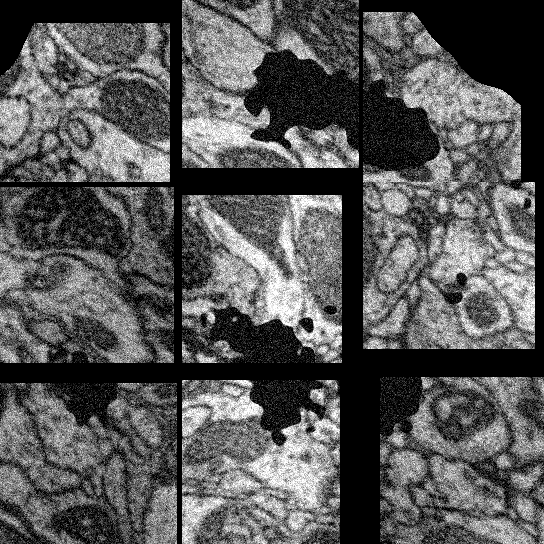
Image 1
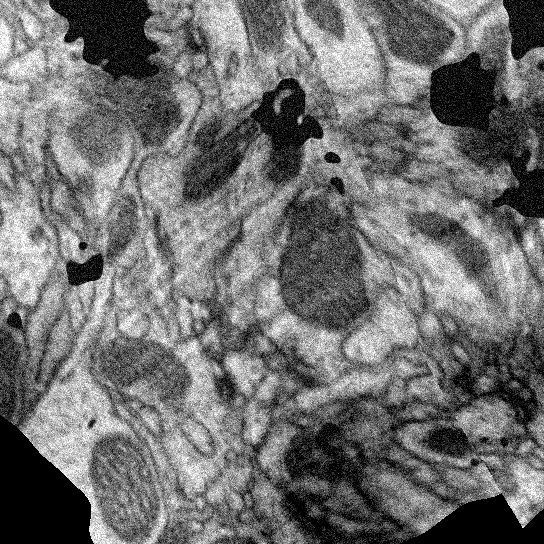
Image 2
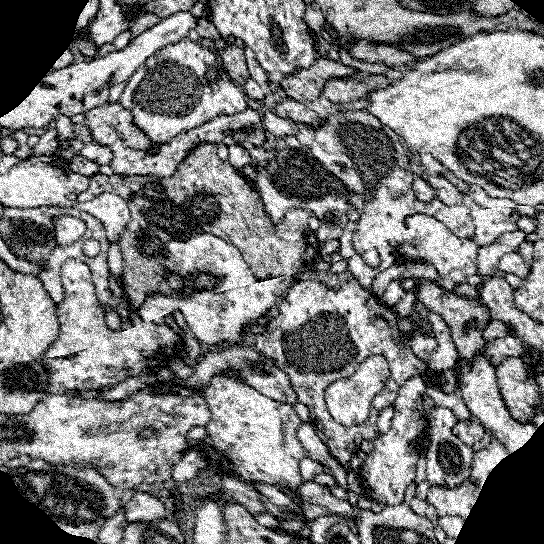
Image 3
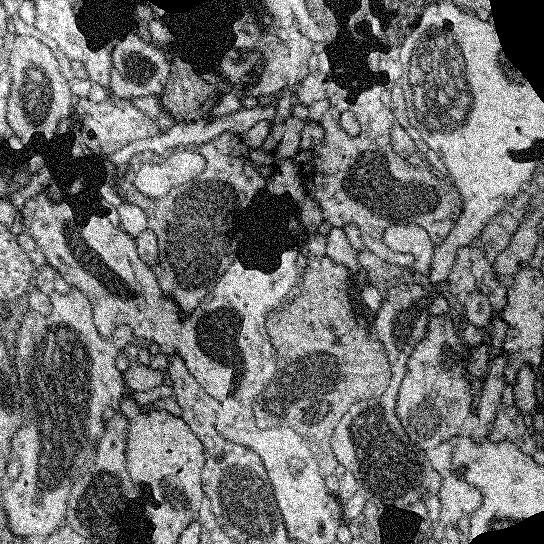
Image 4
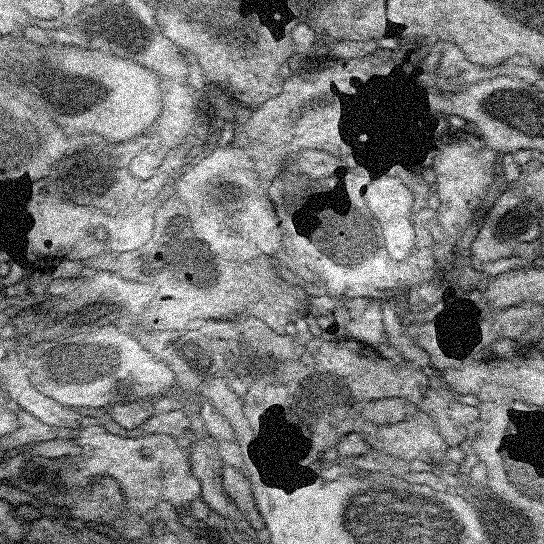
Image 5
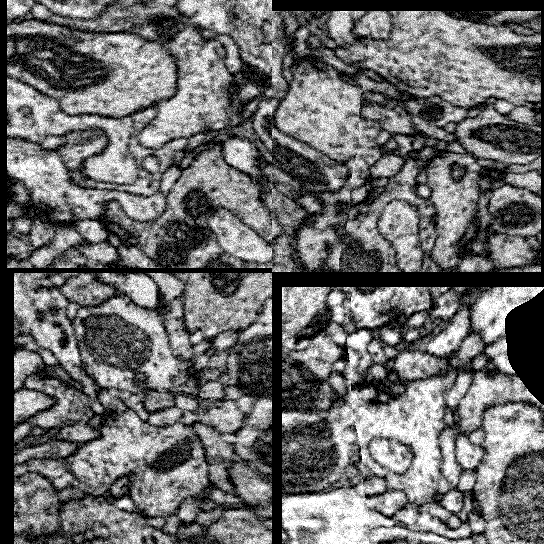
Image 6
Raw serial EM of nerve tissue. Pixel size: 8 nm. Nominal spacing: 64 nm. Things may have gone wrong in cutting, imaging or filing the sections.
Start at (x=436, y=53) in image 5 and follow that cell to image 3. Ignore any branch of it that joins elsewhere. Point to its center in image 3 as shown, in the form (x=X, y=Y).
(x=318, y=527)

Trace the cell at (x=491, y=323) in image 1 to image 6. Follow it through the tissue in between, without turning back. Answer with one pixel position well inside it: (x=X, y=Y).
(x=512, y=210)

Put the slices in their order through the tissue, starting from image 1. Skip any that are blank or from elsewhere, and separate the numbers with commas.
1, 4, 2, 5, 3, 6

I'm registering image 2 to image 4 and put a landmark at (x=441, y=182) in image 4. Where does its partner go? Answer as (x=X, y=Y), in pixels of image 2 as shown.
(x=112, y=386)

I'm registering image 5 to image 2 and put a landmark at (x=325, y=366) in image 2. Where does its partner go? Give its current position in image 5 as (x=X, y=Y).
(x=399, y=277)

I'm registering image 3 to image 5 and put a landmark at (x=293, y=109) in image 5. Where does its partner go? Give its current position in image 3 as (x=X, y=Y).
(x=232, y=413)

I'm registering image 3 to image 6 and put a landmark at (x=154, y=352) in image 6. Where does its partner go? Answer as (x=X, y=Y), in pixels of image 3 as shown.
(x=201, y=107)

